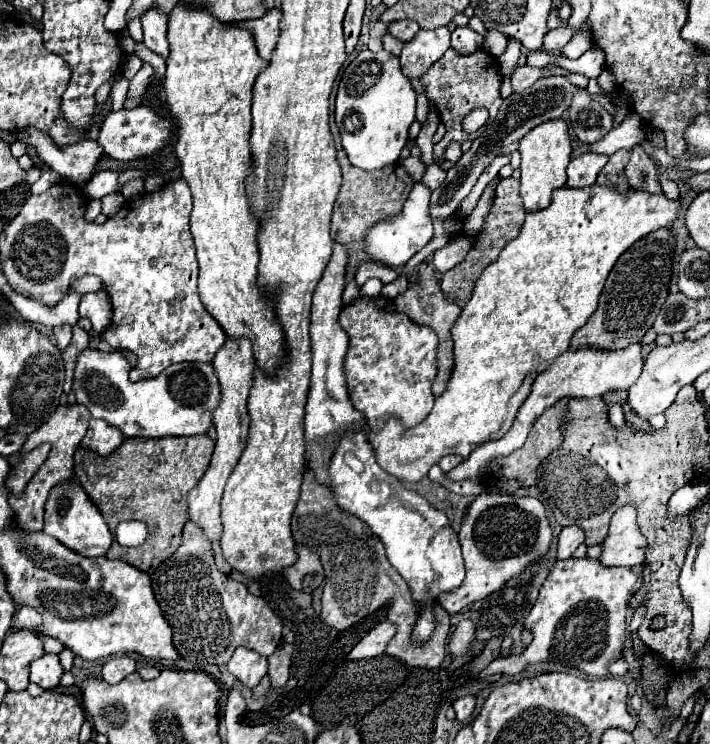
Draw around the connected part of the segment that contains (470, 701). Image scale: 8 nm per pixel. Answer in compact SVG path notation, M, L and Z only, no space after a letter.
M466 695L466 697L456 699L456 701L452 703L452 707L454 707L454 711L456 711L456 719L458 719L458 721L464 721L464 719L474 711L474 703L476 703L476 699L474 699L472 695Z

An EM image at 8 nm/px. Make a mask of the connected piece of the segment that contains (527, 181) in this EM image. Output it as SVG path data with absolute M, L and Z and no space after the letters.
M552 119L548 123L540 123L540 127L534 127L528 135L524 135L524 139L520 139L518 151L522 155L520 195L524 201L524 207L528 211L546 209L550 205L552 191L566 185L566 165L568 165L570 153L572 153L568 121Z

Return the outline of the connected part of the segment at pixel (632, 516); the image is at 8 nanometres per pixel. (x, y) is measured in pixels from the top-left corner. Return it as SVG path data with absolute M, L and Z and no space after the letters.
M620 507L612 517L600 561L604 565L638 567L646 559L646 547L648 543L636 523L636 509Z

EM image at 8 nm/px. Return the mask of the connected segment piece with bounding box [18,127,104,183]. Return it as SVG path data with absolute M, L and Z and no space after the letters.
M26 127L18 133L18 139L36 149L40 161L48 165L48 169L56 171L62 177L68 177L76 183L90 179L94 173L96 161L104 153L102 147L86 137L72 145L56 145L46 133L38 131L36 127Z

